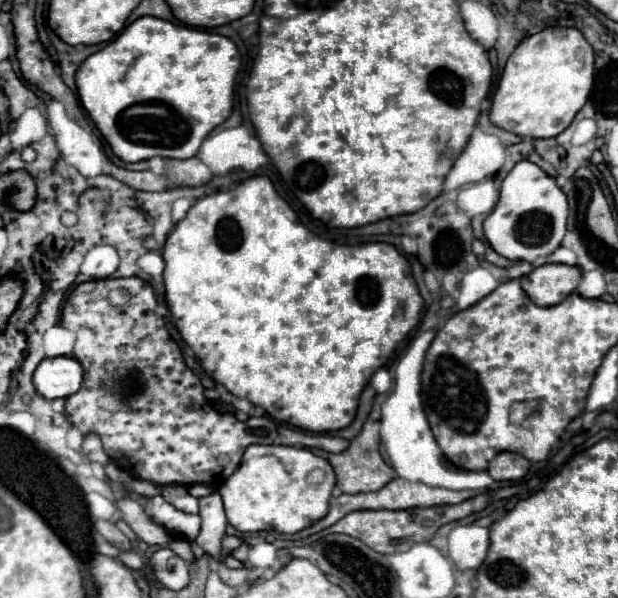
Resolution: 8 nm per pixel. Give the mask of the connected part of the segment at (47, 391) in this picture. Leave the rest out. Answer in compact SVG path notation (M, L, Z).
M73 357L43 359L33 373L33 385L45 399L69 397L79 391L83 369Z

